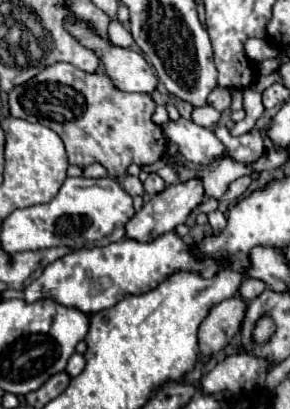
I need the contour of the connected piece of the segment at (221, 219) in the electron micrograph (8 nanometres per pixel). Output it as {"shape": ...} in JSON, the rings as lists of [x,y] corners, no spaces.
{"shape":[[[213,211],[209,213],[209,225],[215,235],[221,235],[227,229],[227,217],[221,211]]]}

